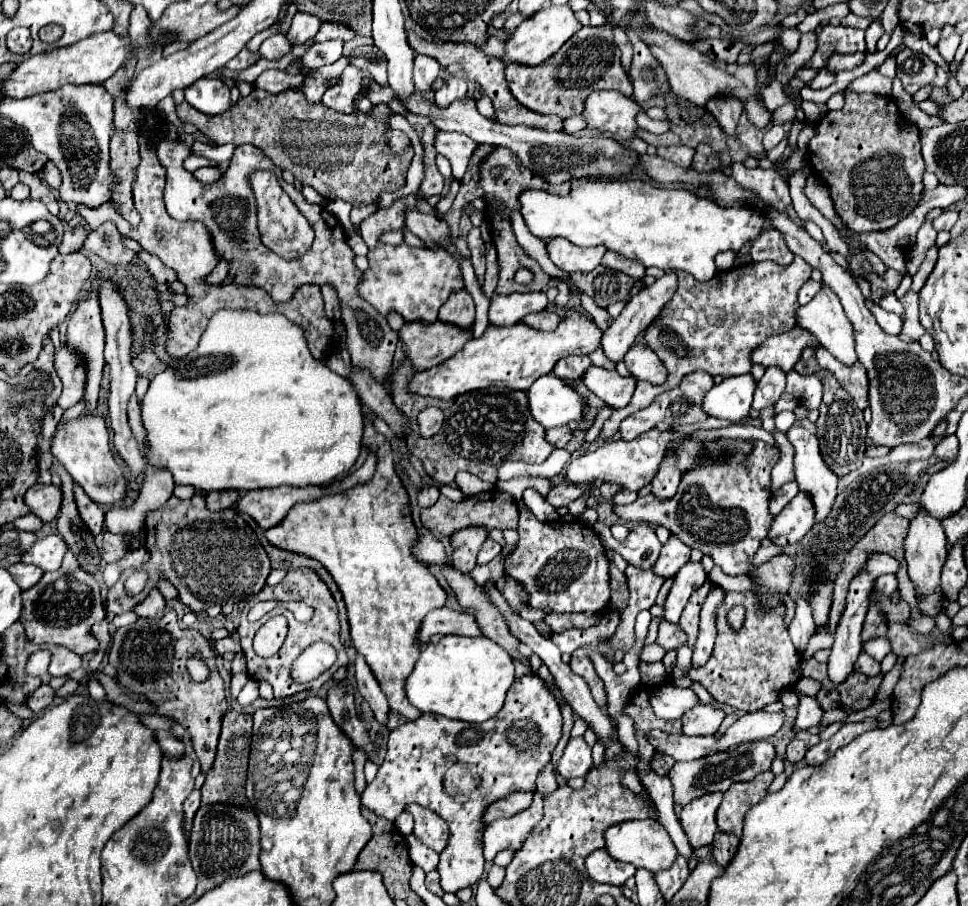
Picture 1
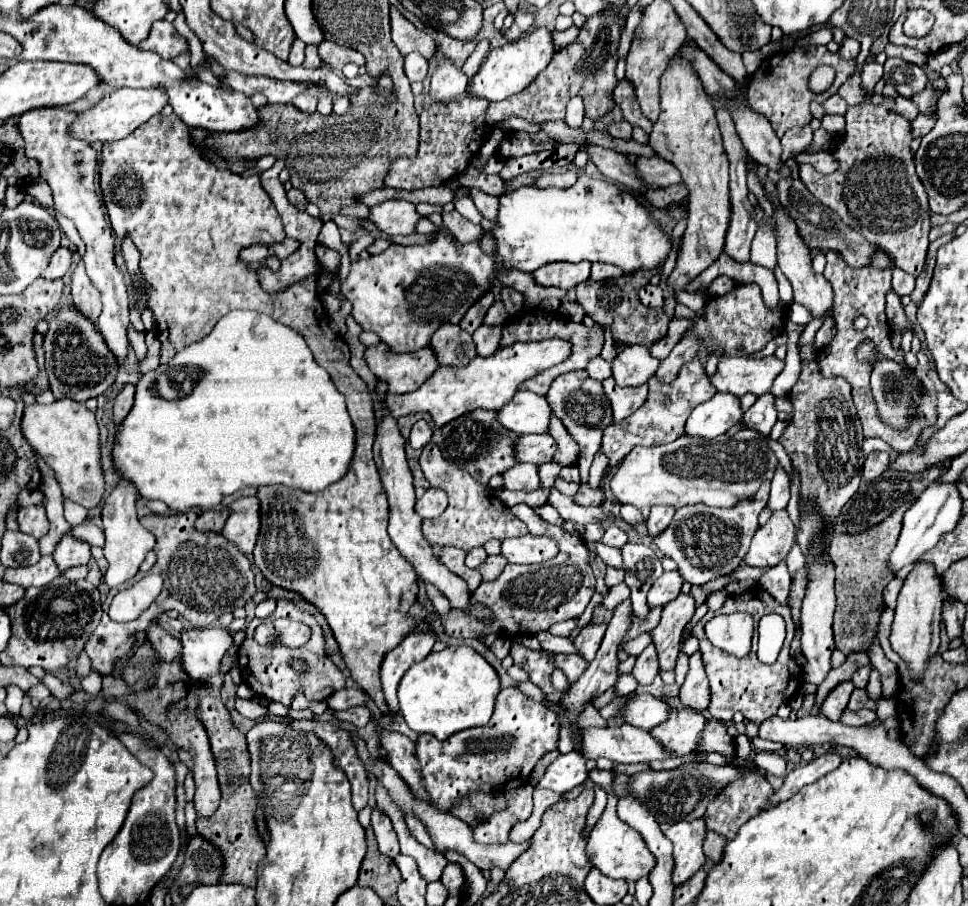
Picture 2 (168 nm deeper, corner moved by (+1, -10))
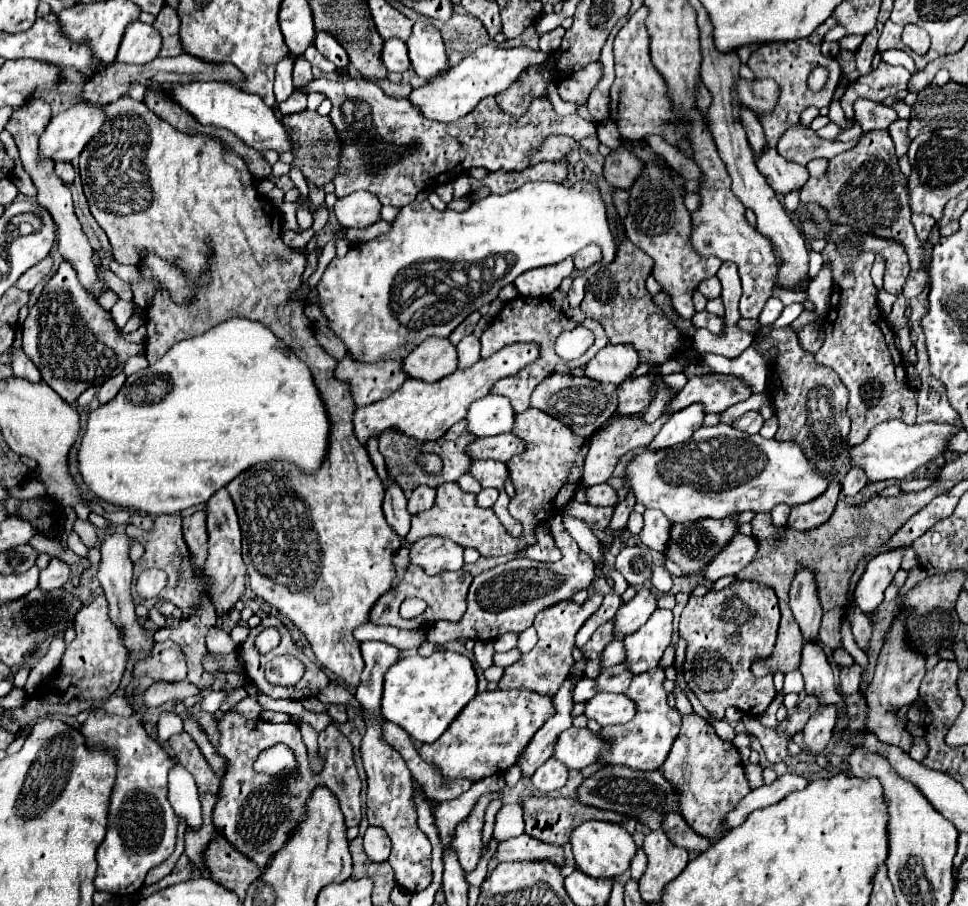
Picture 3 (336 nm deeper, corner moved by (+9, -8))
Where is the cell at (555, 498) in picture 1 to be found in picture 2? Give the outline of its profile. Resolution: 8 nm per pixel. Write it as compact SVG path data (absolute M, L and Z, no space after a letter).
M581 484L577 496L575 496L575 502L579 506L601 506L605 500L605 494L601 488L591 488L589 484Z

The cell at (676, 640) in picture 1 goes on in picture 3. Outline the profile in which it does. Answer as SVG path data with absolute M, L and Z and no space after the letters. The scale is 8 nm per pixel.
M621 662L611 668L603 668L603 672L597 678L599 692L625 692L633 680L631 668L627 668L627 662Z

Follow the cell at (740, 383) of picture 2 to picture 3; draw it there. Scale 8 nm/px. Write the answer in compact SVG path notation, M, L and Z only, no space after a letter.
M703 374L699 378L689 378L679 396L671 402L671 412L677 412L689 404L703 404L705 412L725 412L729 406L747 400L751 396L751 388L745 382L725 382L725 376L719 374Z

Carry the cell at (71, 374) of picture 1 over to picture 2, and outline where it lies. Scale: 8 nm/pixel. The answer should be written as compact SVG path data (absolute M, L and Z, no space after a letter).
M73 302L59 308L49 318L49 330L43 336L43 348L45 370L55 398L71 396L77 402L85 402L89 398L97 398L99 394L103 394L117 378L119 362L115 354L107 348L97 324L91 322L85 314L81 314Z

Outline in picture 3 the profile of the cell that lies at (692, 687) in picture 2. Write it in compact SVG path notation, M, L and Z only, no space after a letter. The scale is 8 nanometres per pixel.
M697 712L683 714L681 732L675 738L675 744L661 770L679 792L681 814L687 824L691 824L697 834L711 840L723 838L721 834L727 812L731 812L731 808L735 808L735 804L739 804L739 800L751 792L737 748L731 742L721 740L711 722Z

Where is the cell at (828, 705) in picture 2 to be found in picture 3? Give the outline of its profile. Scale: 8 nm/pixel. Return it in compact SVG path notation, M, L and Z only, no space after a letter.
M827 704L827 708L819 708L807 722L807 726L803 728L805 734L805 746L819 754L825 750L829 738L831 738L831 728L835 726L835 712L837 708L831 708L831 704Z

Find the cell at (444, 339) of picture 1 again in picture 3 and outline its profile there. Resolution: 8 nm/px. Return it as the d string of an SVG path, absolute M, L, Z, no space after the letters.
M345 356L339 362L335 376L351 384L353 398L359 408L359 406L367 406L377 400L383 400L391 392L403 386L403 382L407 380L407 374L403 374L401 364L403 360L359 364L357 360L351 360L351 356Z

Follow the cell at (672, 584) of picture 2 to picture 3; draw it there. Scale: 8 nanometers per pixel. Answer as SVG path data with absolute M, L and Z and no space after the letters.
M641 588L637 596L629 602L625 602L619 612L615 614L615 634L617 638L623 638L631 632L635 632L639 626L647 622L647 618L657 608L657 596L651 588Z

